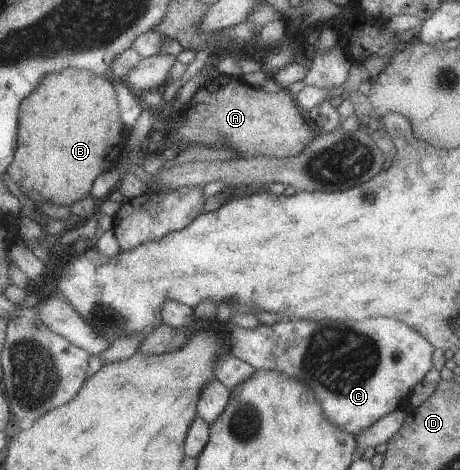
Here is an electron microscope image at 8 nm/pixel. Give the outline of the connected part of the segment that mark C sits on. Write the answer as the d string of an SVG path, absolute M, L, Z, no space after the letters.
M384 317L362 322L284 320L252 330L232 326L229 347L256 370L278 370L313 389L324 416L355 437L376 420L407 406L414 386L433 368L435 351L422 334Z

